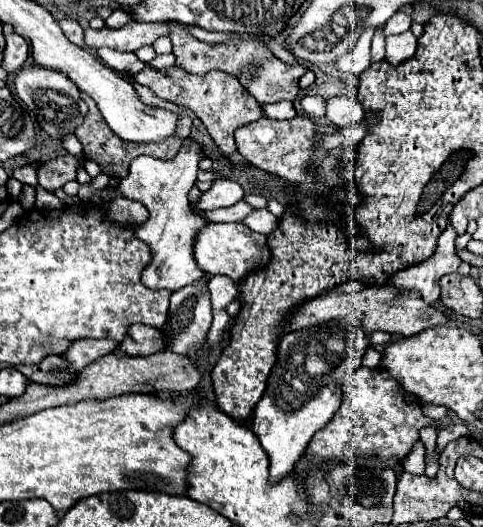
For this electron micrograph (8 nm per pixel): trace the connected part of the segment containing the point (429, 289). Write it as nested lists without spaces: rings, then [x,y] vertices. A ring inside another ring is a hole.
[[[447,227],[437,239],[435,253],[427,261],[395,273],[391,285],[397,291],[417,291],[425,303],[435,303],[439,299],[439,279],[447,273],[455,273],[461,263],[455,251],[455,237],[455,231]]]

